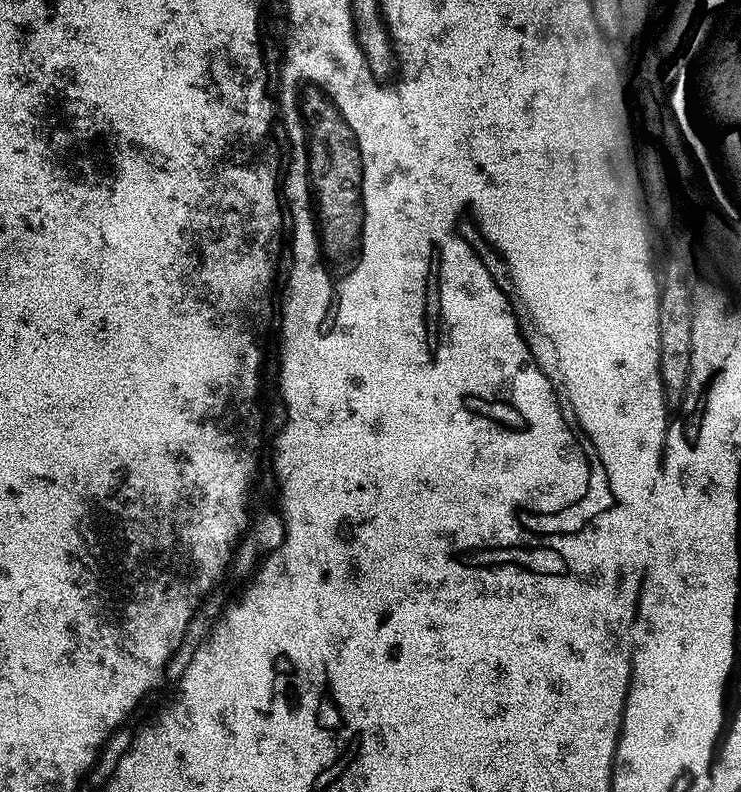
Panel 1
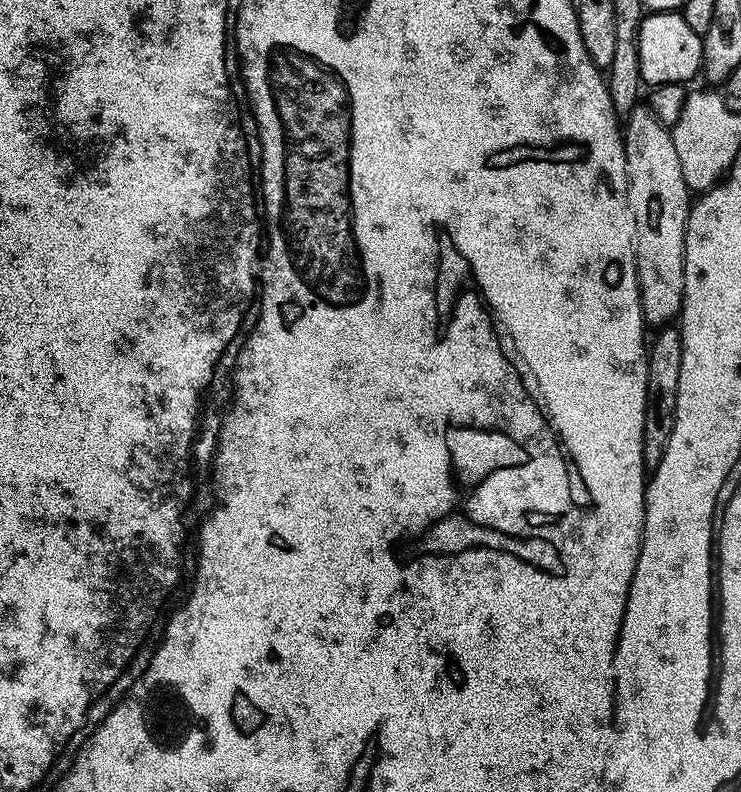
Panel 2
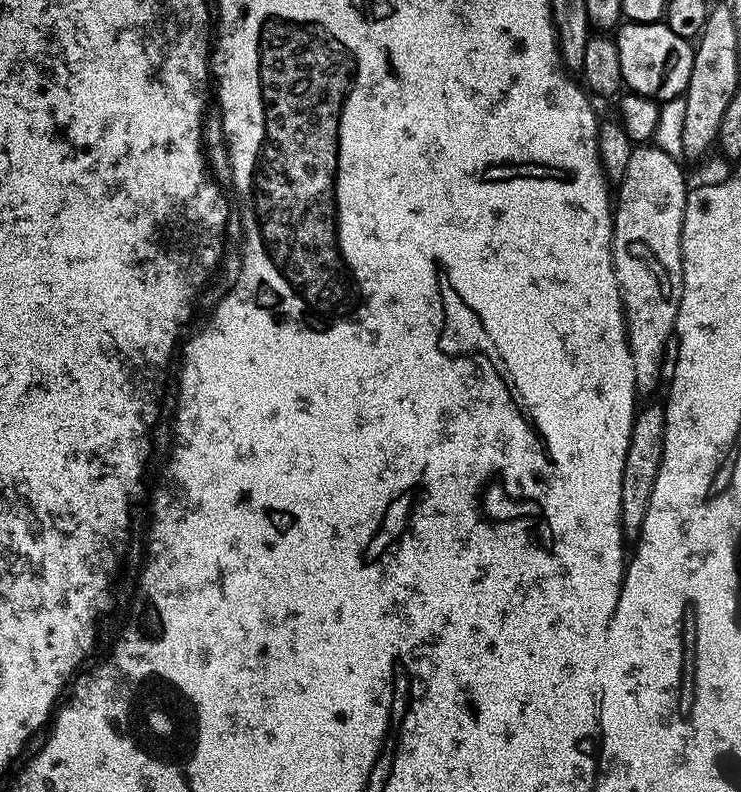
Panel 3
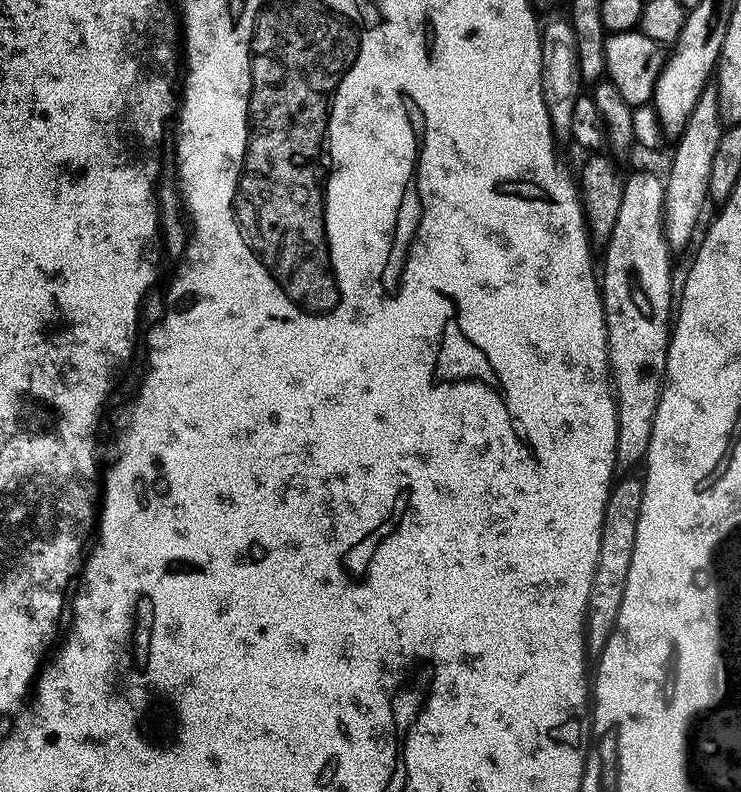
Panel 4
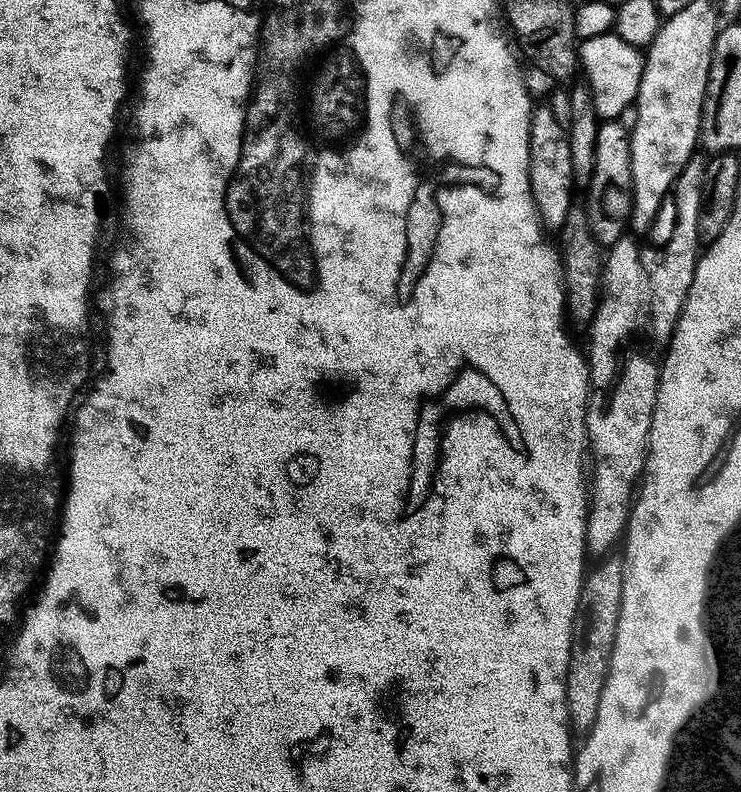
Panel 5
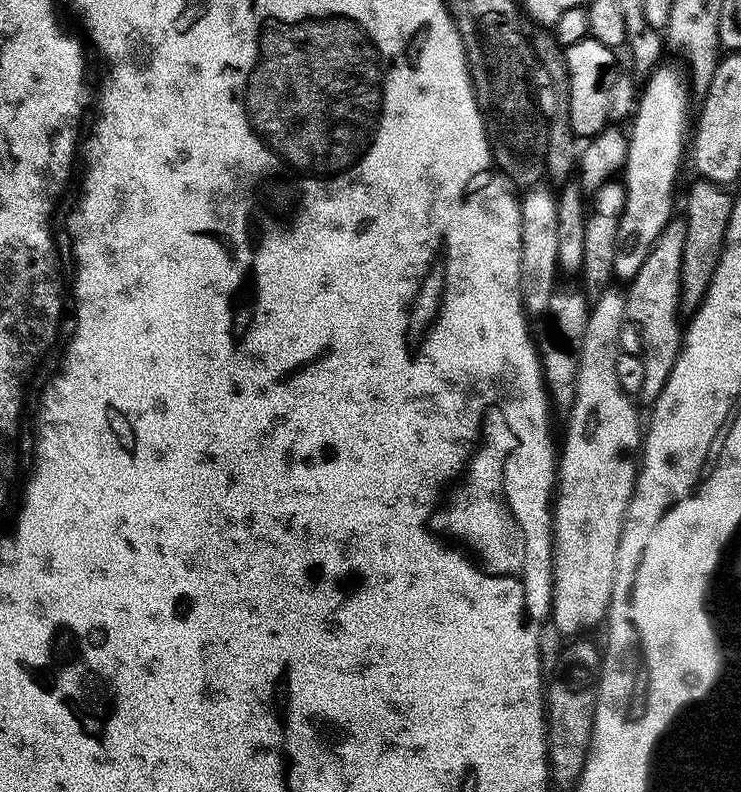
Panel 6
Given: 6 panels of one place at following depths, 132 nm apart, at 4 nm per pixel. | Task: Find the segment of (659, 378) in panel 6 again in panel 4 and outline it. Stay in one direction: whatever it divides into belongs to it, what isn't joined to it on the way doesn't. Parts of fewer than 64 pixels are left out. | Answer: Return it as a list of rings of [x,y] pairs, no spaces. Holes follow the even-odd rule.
[[[704,87],[698,102],[694,102],[694,110],[690,110],[690,118],[686,118],[686,126],[675,137],[676,149],[672,152],[668,176],[664,180],[664,236],[668,240],[668,247],[673,250],[684,248],[691,242],[696,223],[704,212],[704,203],[710,200],[710,166],[714,163],[714,149],[725,127],[720,118],[715,87]]]

